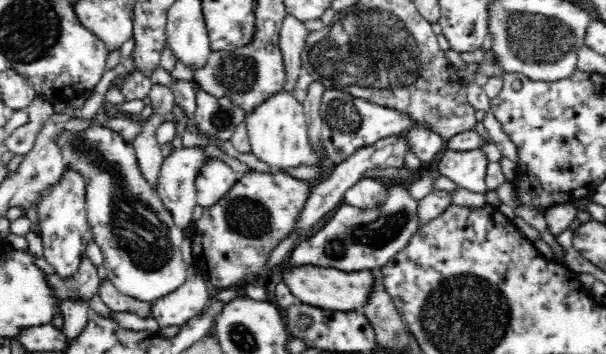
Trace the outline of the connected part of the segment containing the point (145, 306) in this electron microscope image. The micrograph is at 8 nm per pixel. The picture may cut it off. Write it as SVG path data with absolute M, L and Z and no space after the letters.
M107 278L101 280L98 292L104 304L112 311L130 312L140 318L152 318L152 301L142 301L125 295Z

